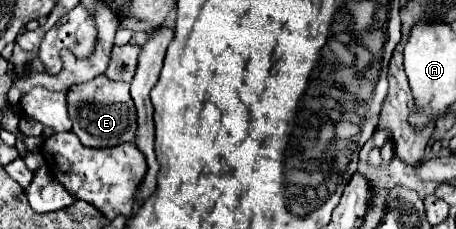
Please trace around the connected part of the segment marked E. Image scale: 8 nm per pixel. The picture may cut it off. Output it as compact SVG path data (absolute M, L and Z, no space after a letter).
M98 75L92 81L70 85L66 91L68 115L72 119L72 133L84 147L116 147L120 143L132 143L136 139L136 107L130 97L130 83L112 81L106 75Z

